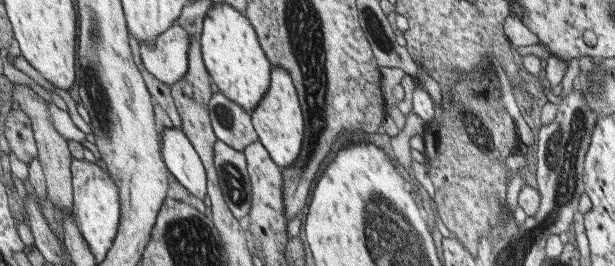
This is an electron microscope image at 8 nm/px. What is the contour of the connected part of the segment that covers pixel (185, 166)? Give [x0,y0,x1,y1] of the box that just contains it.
[161,127,206,199]

